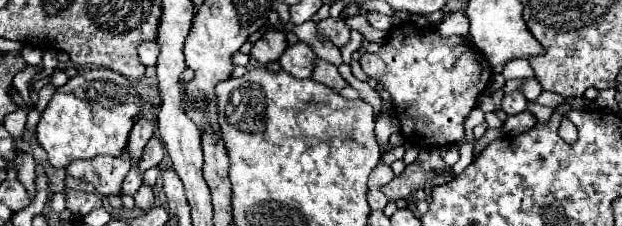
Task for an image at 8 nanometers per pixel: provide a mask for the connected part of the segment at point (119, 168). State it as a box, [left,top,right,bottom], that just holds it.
[67,150,131,196]

